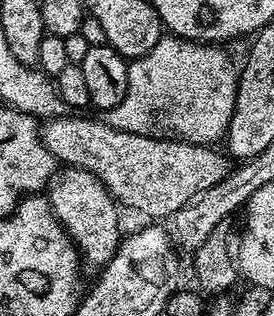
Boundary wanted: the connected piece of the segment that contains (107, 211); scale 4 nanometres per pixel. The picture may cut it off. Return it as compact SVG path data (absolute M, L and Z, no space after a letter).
M66 167L64 170L58 171L47 189L47 199L49 207L53 209L55 218L65 227L66 234L72 238L73 245L77 247L82 261L88 267L90 264L94 270L100 270L105 267L105 264L111 262L112 256L116 253L117 247L120 246L123 239L121 216L117 213L119 211L117 201L103 186L103 182L99 182L99 178L95 178L95 174L91 174L86 168Z

